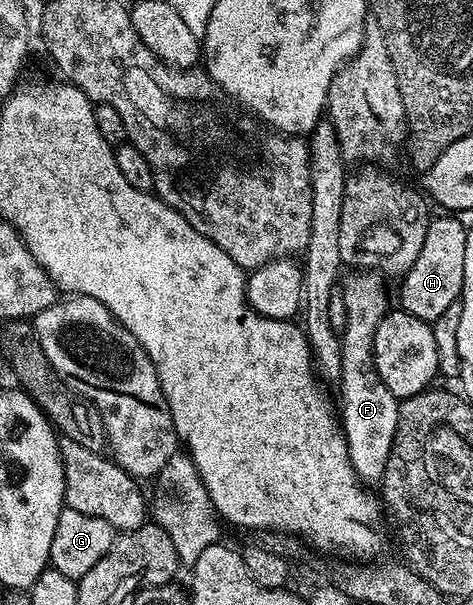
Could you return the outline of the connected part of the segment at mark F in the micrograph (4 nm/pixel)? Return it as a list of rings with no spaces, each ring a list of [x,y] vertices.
[[[367,269],[351,273],[346,279],[347,276],[342,280],[341,294],[347,320],[341,333],[341,377],[337,380],[339,395],[343,398],[341,426],[343,434],[347,436],[351,464],[360,480],[378,484],[389,461],[400,405],[400,400],[395,399],[389,389],[385,389],[385,381],[381,381],[373,357],[373,337],[377,325],[381,325],[389,310],[387,291],[383,288],[384,280]]]

